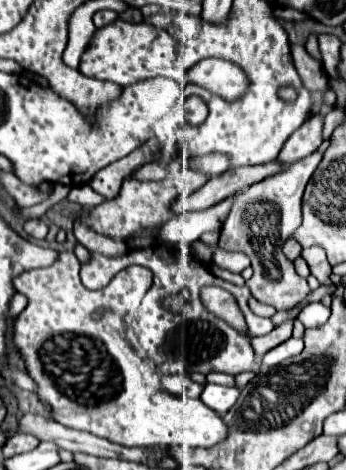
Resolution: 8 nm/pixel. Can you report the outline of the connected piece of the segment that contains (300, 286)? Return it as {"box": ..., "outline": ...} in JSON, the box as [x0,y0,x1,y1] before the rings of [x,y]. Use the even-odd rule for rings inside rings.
{"box":[218,139,330,310],"outline":[[[330,139],[323,141],[316,152],[290,164],[288,168],[284,168],[284,172],[276,172],[274,176],[268,176],[266,180],[252,184],[246,192],[242,192],[242,196],[238,196],[220,232],[218,244],[224,250],[240,250],[252,260],[254,274],[246,284],[252,296],[264,304],[274,306],[276,310],[292,310],[300,306],[310,294],[310,286],[306,278],[296,274],[292,262],[282,252],[282,244],[294,234],[294,230],[302,222],[304,188],[329,145]],[[260,202],[274,204],[280,214],[260,214]]]}

